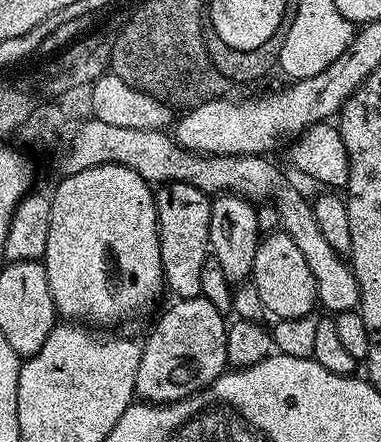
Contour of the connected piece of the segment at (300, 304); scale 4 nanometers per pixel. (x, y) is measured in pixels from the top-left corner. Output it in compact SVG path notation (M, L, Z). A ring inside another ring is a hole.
M283 231L267 234L261 240L254 255L252 282L258 287L258 296L262 298L265 310L273 313L276 319L298 319L317 308L316 285L314 275L310 273L305 256L298 251L290 235Z

